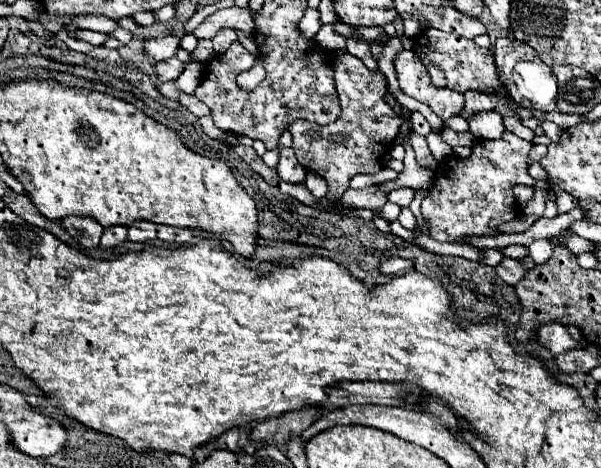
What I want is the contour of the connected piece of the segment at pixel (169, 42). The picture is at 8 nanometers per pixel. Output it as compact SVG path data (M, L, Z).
M168 35L168 37L162 37L162 39L150 39L150 41L146 41L144 49L156 61L166 61L166 59L170 59L170 57L176 55L178 43L180 43L178 35Z

